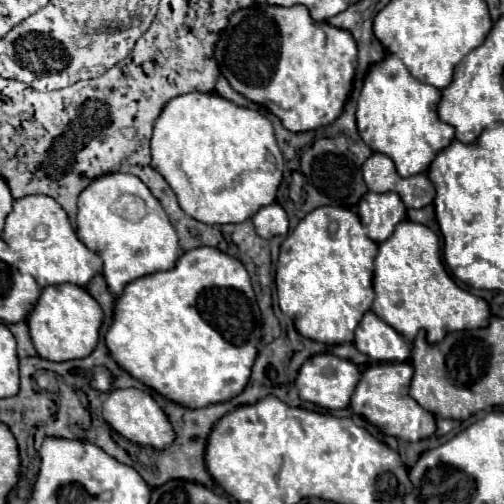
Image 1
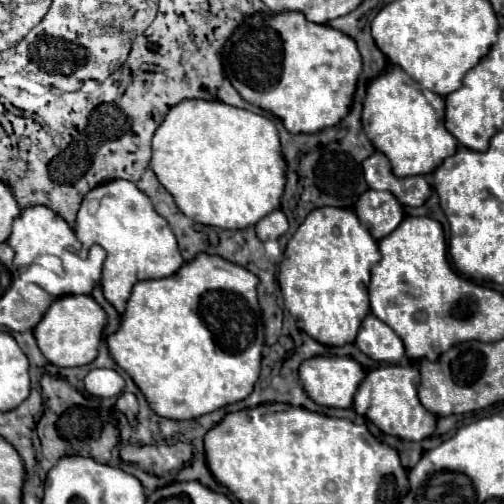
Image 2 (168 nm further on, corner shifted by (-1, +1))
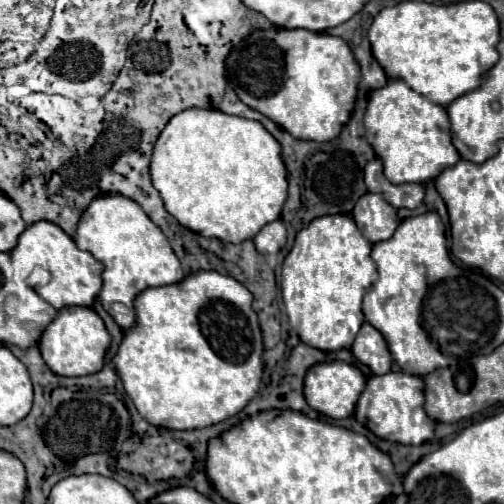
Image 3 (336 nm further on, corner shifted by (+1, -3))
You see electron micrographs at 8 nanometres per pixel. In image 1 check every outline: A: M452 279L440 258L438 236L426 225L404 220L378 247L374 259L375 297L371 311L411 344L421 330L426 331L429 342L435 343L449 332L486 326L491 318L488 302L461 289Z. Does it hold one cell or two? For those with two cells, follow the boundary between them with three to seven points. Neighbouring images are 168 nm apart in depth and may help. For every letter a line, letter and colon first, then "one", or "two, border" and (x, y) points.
A: one

